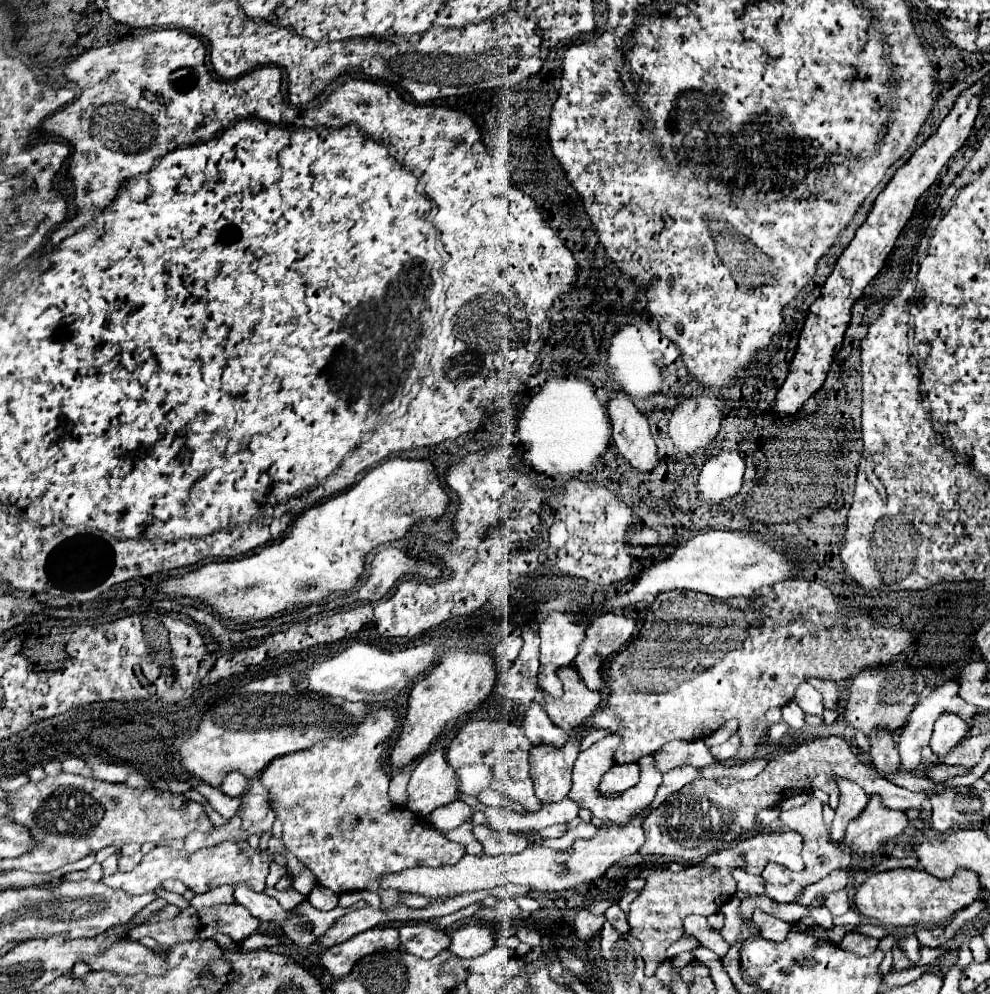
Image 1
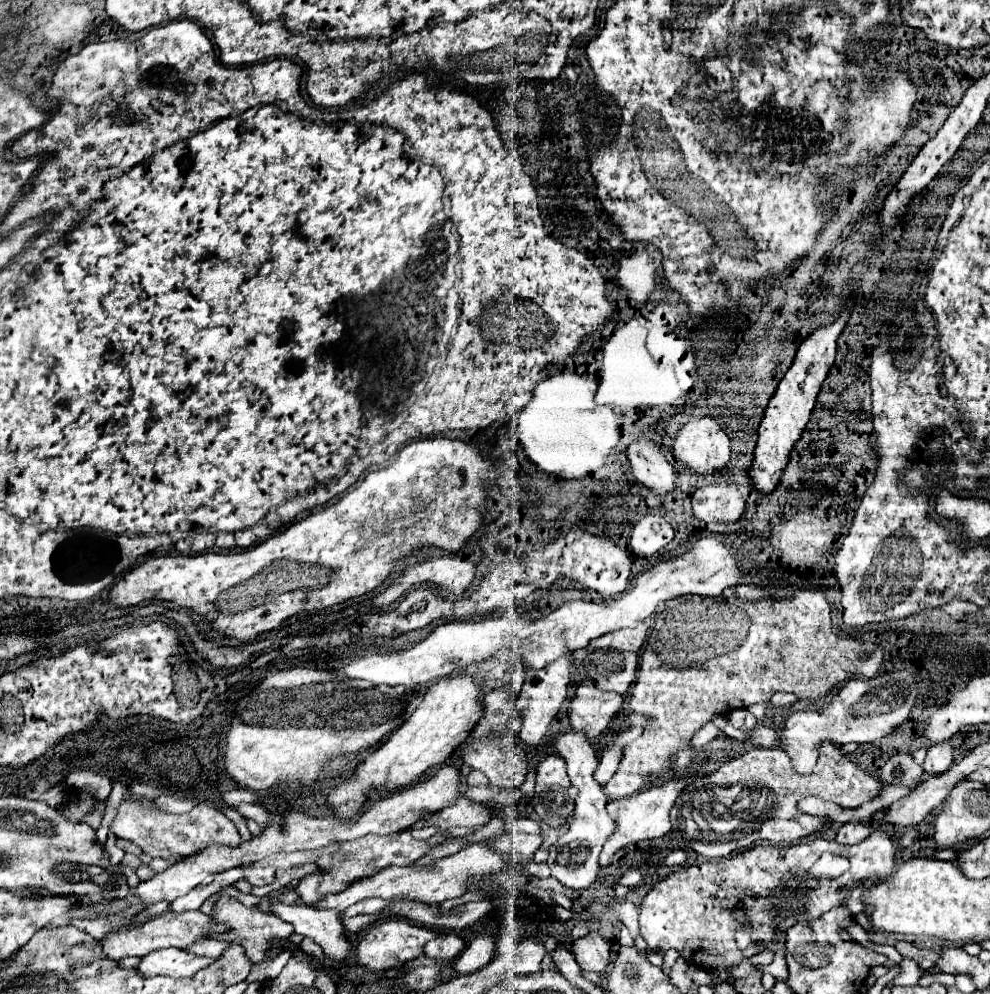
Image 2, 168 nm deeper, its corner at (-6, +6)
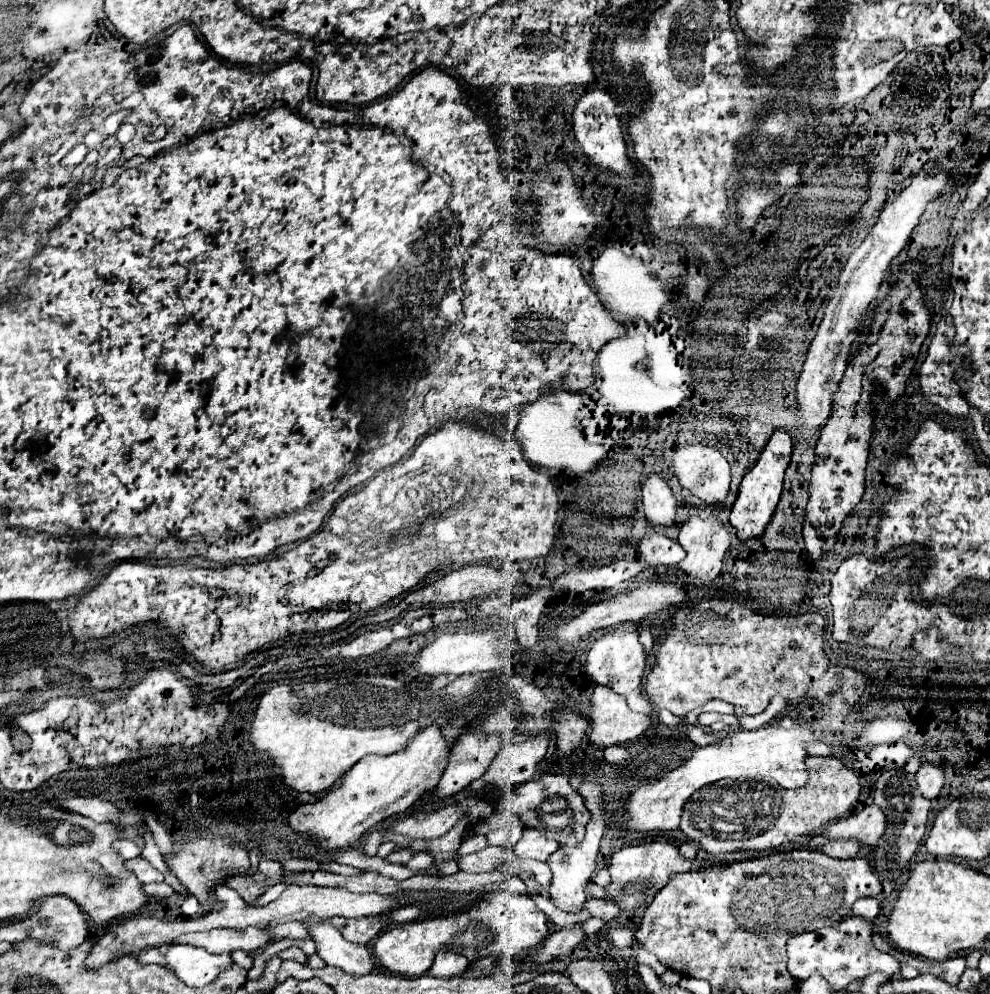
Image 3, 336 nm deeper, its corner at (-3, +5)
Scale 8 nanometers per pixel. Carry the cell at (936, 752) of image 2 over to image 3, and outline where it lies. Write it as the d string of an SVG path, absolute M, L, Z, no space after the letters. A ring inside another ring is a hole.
M923 762L921 768L919 768L919 772L915 774L915 780L917 780L917 786L923 792L923 796L935 798L935 796L939 796L941 788L943 788L945 774L943 774L943 770L937 764Z

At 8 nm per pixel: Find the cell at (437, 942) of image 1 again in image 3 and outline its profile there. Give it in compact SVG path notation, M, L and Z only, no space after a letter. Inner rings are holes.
M441 950L441 952L437 952L435 962L429 968L429 974L439 976L439 978L451 978L451 976L463 974L467 970L467 966L469 966L469 960L463 954Z

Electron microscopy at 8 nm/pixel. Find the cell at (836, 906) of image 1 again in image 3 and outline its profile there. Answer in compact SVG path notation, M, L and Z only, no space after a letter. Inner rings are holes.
M859 898L853 904L853 916L861 916L865 920L873 920L879 914L879 900L877 898Z

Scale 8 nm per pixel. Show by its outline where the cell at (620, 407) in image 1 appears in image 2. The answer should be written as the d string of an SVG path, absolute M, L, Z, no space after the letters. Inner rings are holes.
M636 441L628 447L628 459L636 481L646 485L656 495L668 495L676 489L676 475L672 465L652 441Z

